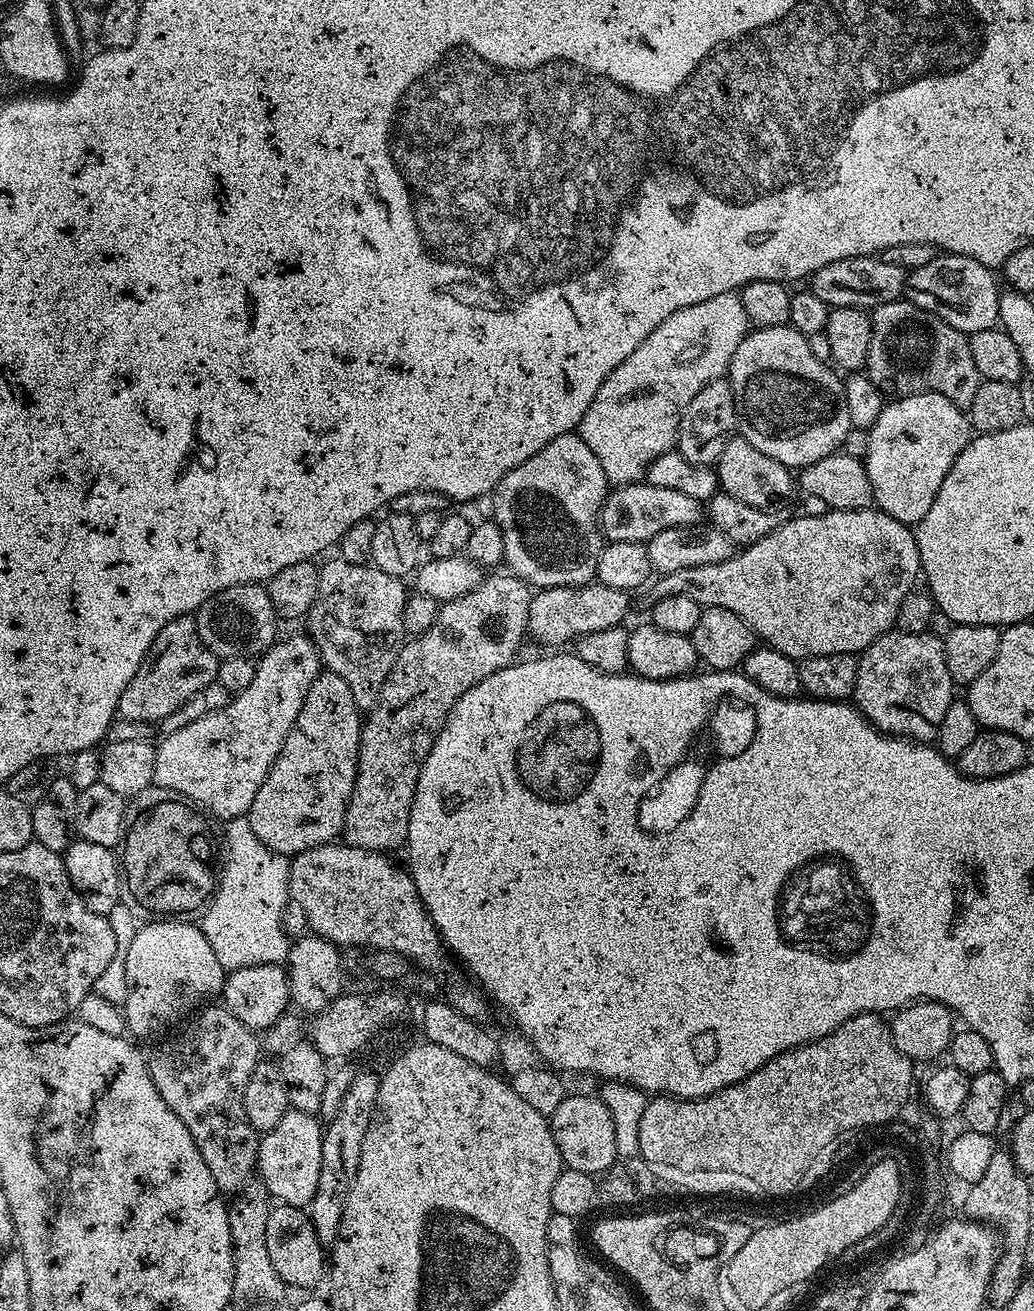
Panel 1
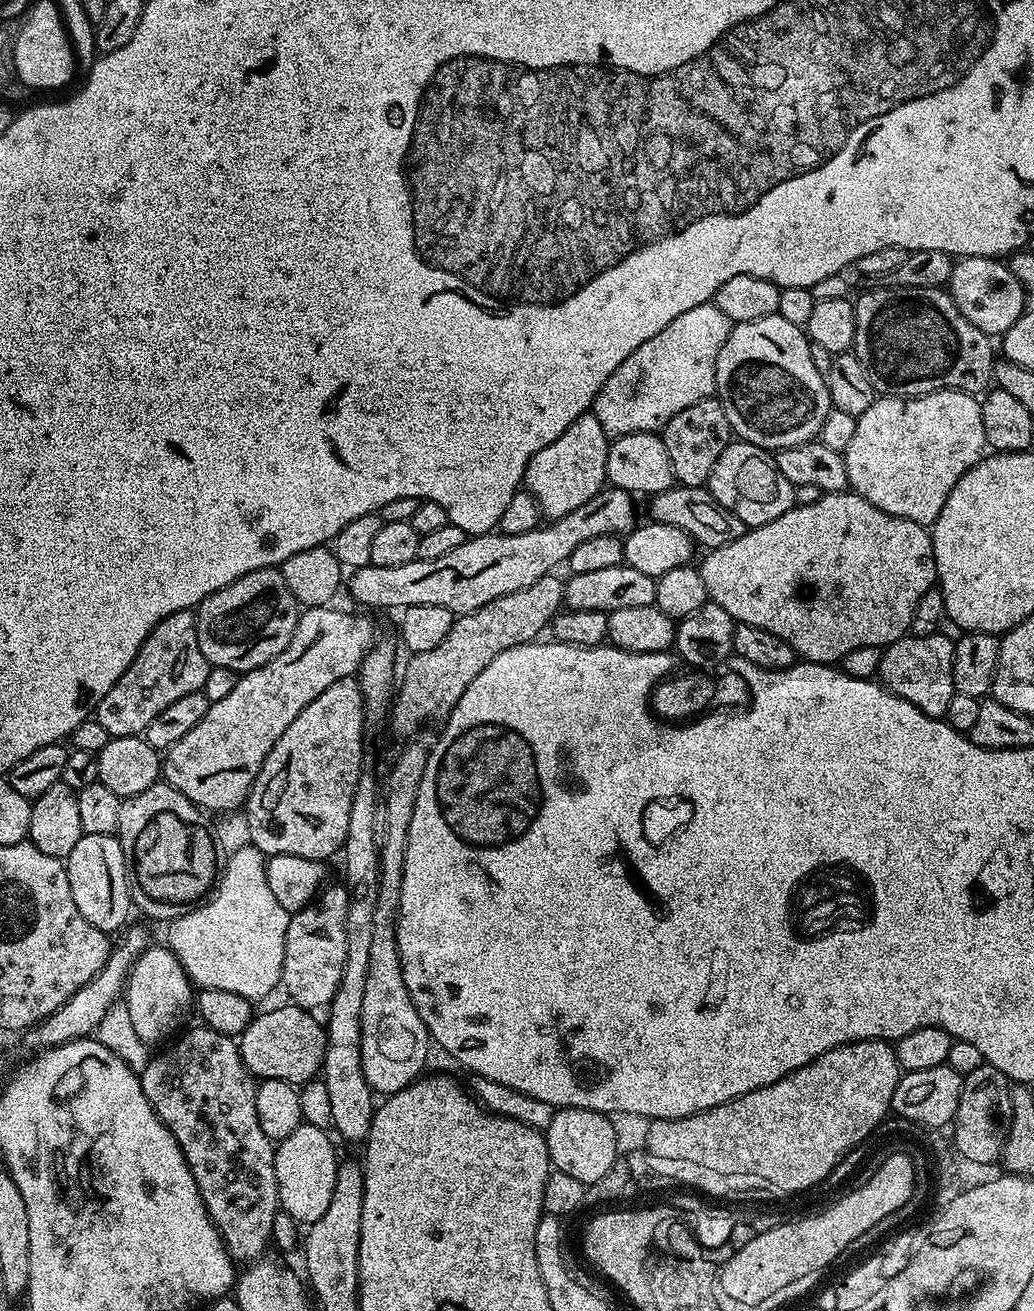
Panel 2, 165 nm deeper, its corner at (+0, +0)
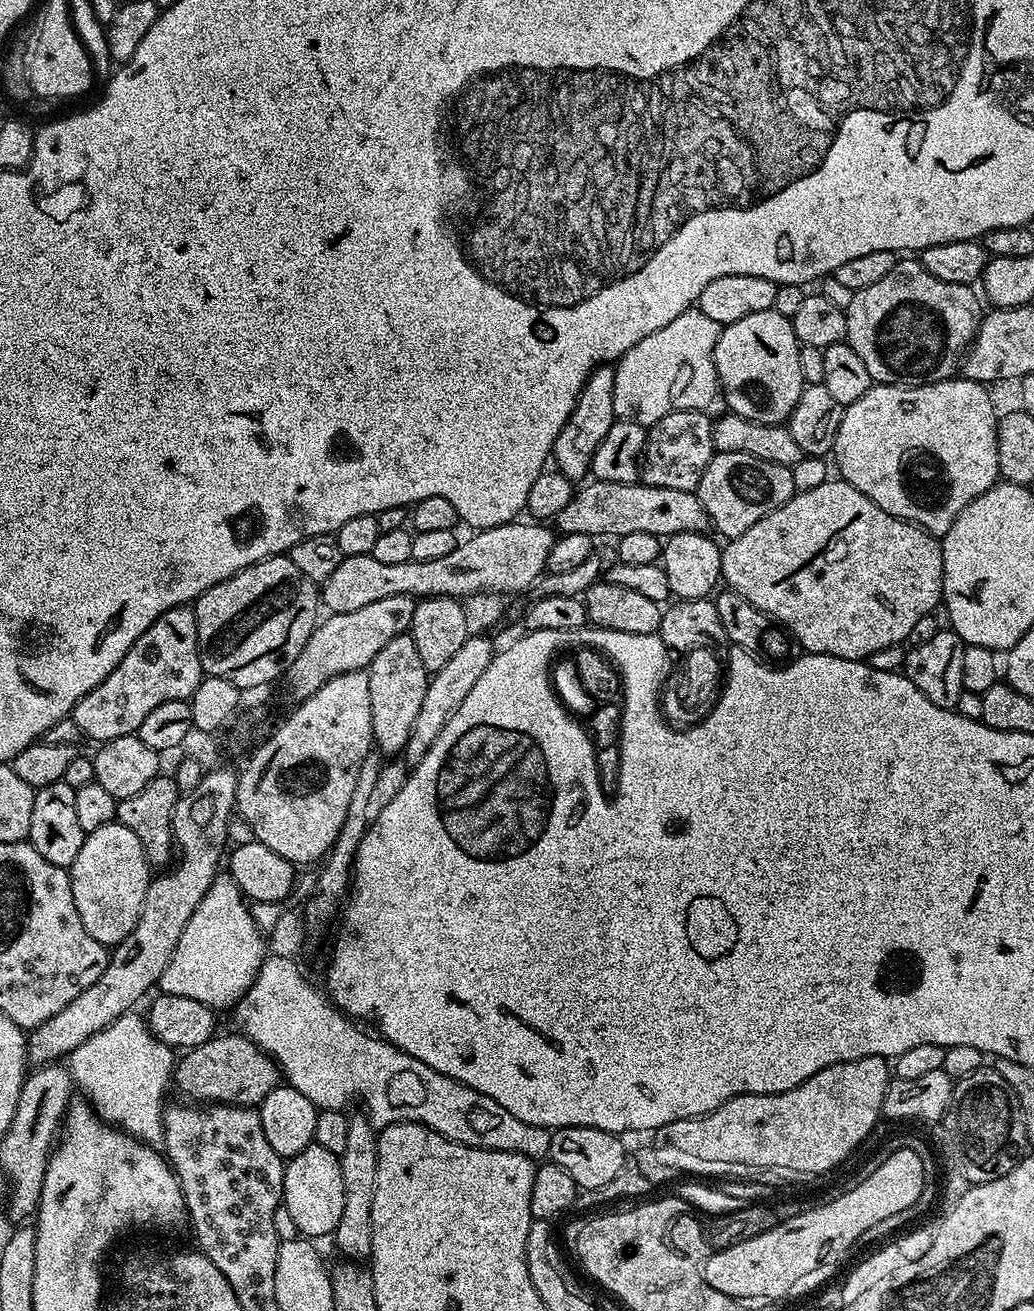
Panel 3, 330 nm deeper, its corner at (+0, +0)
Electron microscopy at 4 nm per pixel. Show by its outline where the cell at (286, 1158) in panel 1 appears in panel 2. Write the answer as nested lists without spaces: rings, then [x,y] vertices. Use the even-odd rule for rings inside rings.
[[[301,1122],[294,1134],[282,1138],[275,1145],[274,1178],[278,1182],[280,1208],[300,1226],[318,1222],[318,1218],[322,1218],[322,1213],[330,1207],[330,1198],[334,1195],[338,1155],[332,1145],[333,1137],[328,1135],[323,1128]]]

